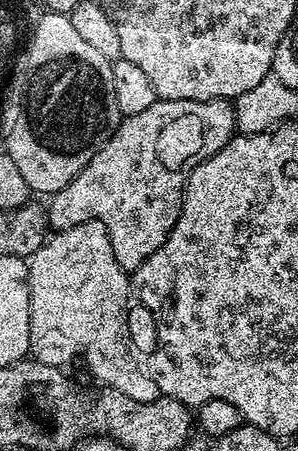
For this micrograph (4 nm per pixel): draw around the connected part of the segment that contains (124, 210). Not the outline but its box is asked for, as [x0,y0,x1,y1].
[46,99,236,271]

